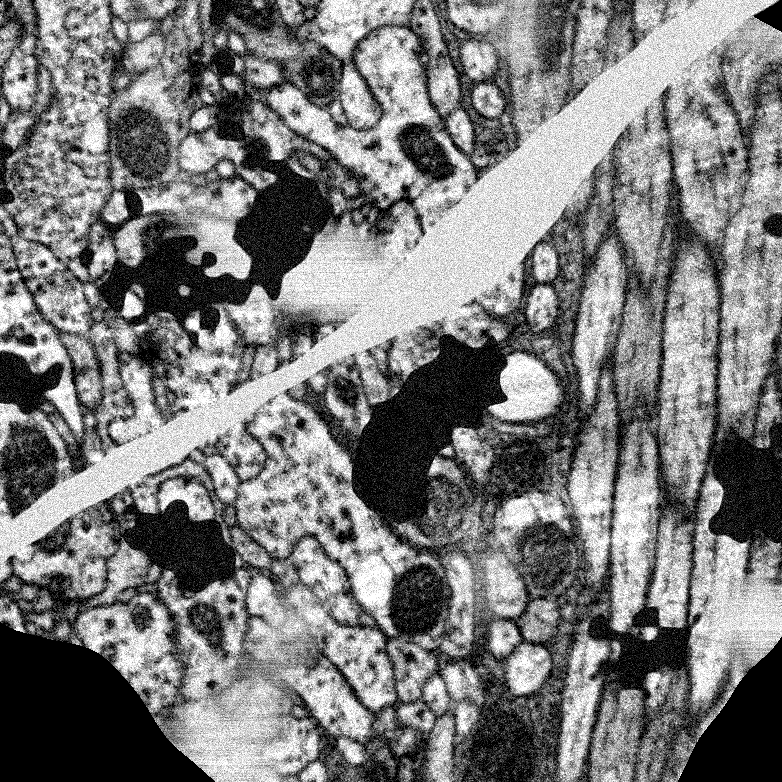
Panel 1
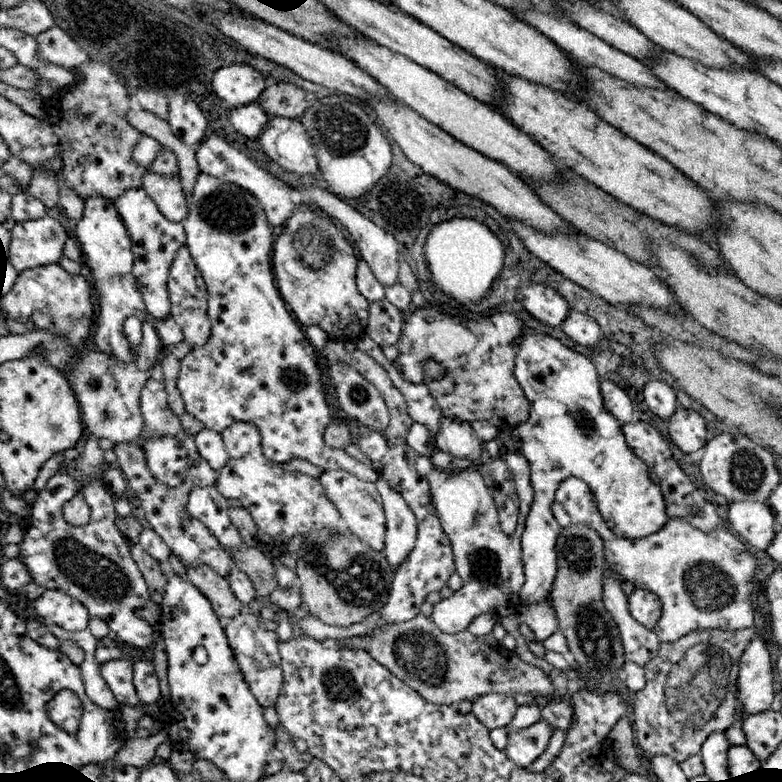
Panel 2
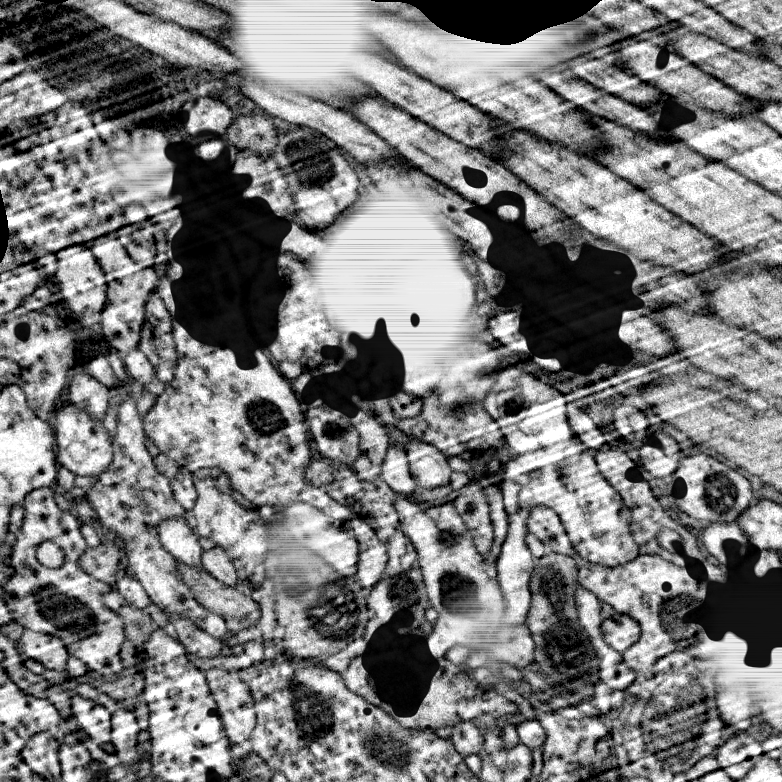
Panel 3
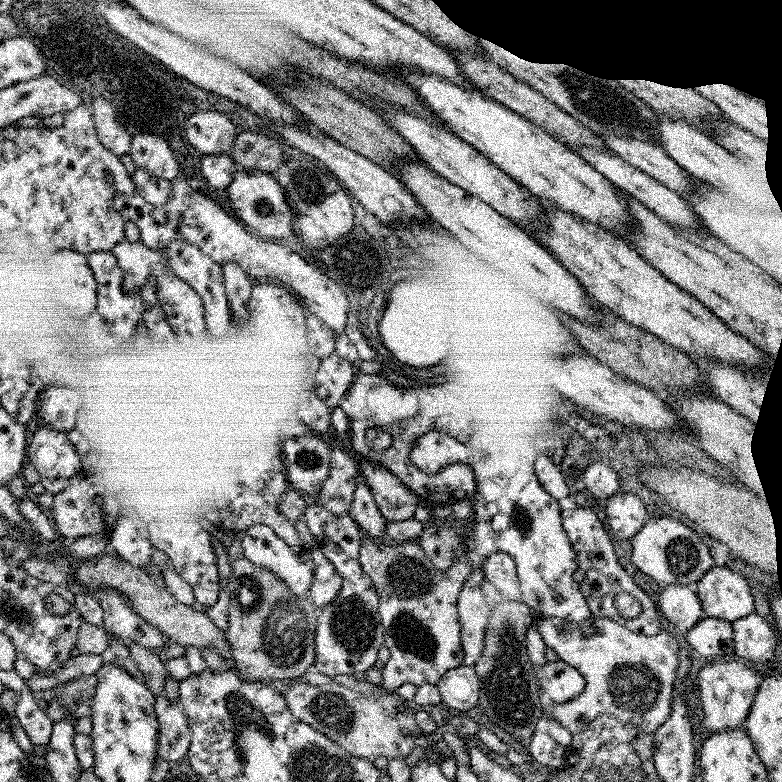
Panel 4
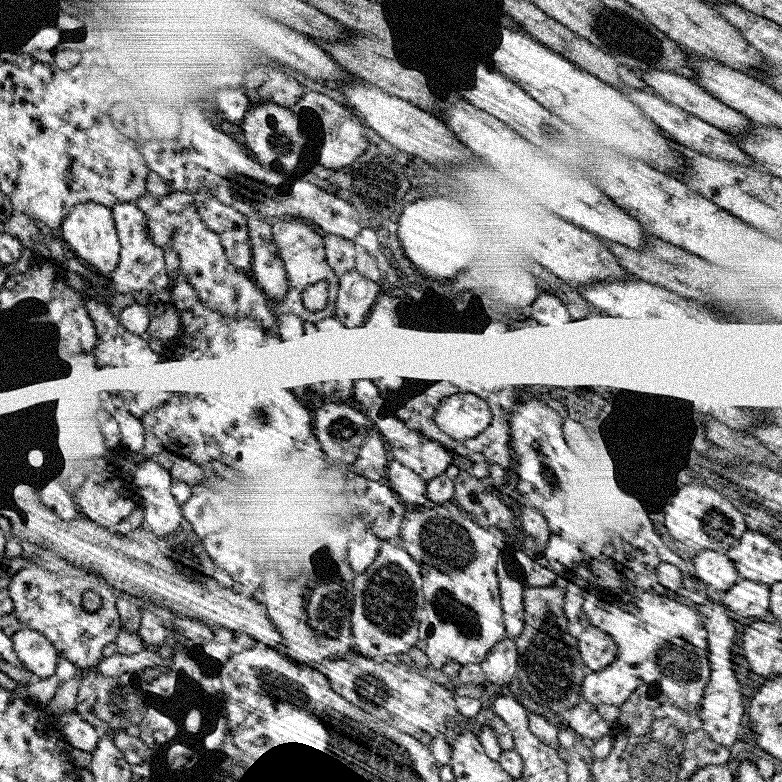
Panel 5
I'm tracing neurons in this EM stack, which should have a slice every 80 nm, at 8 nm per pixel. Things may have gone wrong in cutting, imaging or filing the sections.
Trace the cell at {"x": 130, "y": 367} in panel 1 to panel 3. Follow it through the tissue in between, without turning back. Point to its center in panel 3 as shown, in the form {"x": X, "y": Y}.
{"x": 175, "y": 534}

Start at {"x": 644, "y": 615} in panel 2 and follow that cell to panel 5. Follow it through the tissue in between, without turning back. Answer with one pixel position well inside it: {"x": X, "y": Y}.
{"x": 597, "y": 650}

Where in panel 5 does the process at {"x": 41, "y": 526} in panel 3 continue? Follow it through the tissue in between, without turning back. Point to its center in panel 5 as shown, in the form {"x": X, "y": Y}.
{"x": 52, "y": 604}

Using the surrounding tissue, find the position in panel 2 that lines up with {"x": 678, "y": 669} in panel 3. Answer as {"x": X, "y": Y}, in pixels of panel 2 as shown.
{"x": 701, "y": 641}

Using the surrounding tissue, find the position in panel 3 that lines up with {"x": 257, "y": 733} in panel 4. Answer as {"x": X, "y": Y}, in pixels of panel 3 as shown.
{"x": 315, "y": 707}

